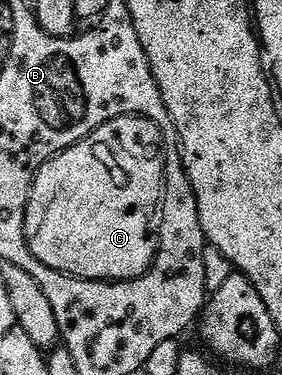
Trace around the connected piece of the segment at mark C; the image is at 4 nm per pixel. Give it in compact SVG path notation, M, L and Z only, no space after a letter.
M143 116L111 118L89 138L84 138L68 150L63 150L61 154L54 155L50 161L40 166L40 171L32 182L24 225L30 252L34 252L34 256L38 256L38 260L42 260L42 264L46 264L51 270L61 270L64 274L72 274L76 278L89 278L95 282L129 282L132 278L141 278L156 258L158 242L154 237L154 227L150 224L150 219L152 210L156 210L156 194L160 194L160 186L163 183L160 179L160 134L156 134L156 129L148 126L148 121Z

